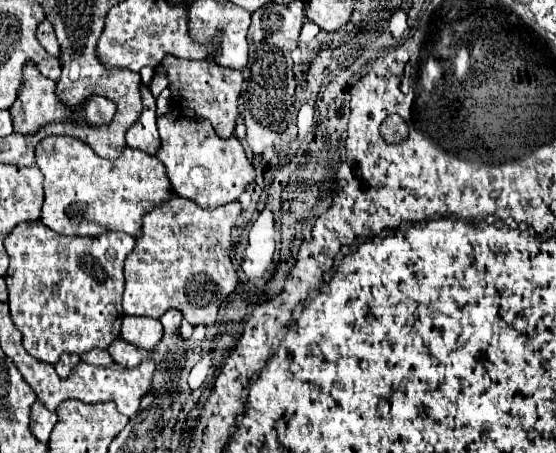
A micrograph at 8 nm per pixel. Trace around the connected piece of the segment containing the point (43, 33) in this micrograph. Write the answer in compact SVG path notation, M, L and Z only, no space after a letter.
M44 20L40 26L38 26L38 42L42 44L42 48L46 52L50 52L52 56L58 56L60 54L60 46L58 46L58 38L54 34L54 28L50 26L48 20Z

